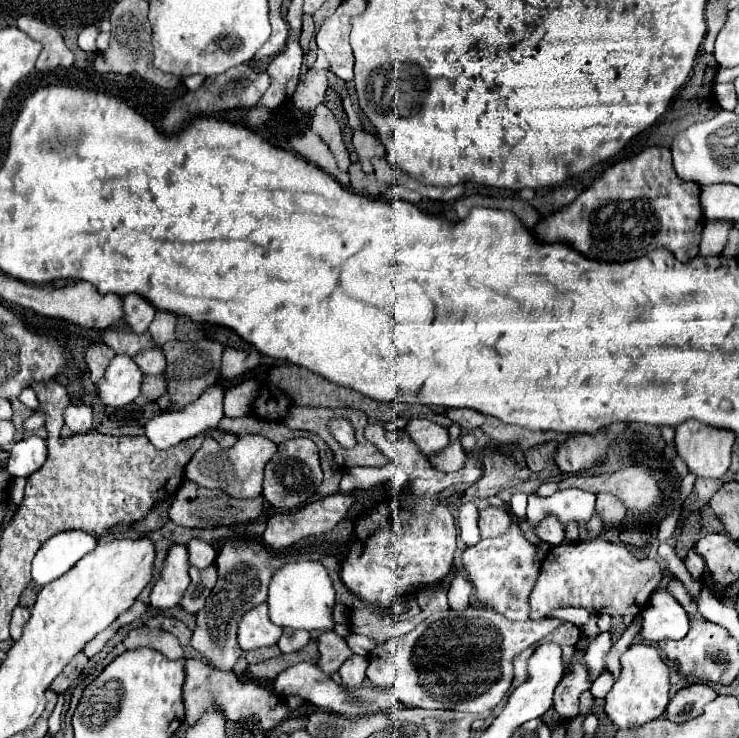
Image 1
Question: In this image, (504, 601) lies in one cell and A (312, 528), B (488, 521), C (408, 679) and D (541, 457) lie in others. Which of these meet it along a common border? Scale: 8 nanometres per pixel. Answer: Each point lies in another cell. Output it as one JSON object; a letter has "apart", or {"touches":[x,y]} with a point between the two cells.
{"A":"apart","B":{"touches":[497,536]},"C":{"touches":[504,616]},"D":"apart"}

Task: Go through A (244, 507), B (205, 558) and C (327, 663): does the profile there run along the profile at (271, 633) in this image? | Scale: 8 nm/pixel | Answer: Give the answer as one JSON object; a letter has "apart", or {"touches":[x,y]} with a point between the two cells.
{"A":"apart","B":"apart","C":"apart"}

